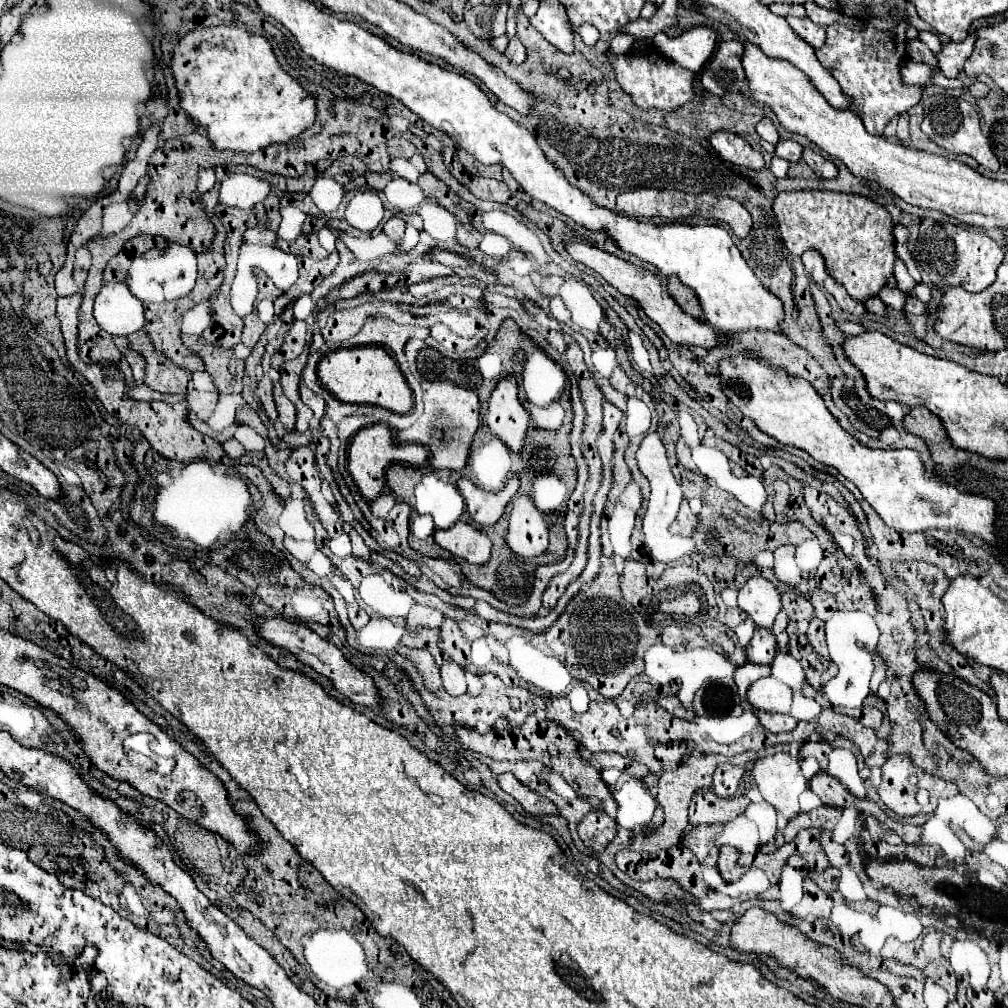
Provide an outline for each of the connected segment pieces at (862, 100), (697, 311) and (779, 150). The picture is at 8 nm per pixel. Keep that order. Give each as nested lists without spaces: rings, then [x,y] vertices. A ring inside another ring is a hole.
[[[897,12],[887,14],[885,20],[869,16],[859,30],[845,24],[831,24],[825,28],[825,44],[815,50],[825,70],[839,82],[841,92],[851,98],[849,110],[859,116],[865,128],[875,136],[881,136],[889,120],[915,106],[923,94],[921,86],[905,84],[901,78],[901,66],[907,60],[907,28],[909,20],[903,20]]]
[[[677,276],[667,278],[667,292],[669,296],[673,296],[673,300],[681,306],[683,312],[687,312],[693,318],[701,318],[701,306],[697,304],[695,292],[691,292],[691,288],[685,288],[681,280],[677,280]]]
[[[781,140],[777,144],[777,148],[775,148],[775,156],[785,158],[791,164],[797,164],[801,160],[801,156],[803,156],[803,146],[793,142],[793,140]]]

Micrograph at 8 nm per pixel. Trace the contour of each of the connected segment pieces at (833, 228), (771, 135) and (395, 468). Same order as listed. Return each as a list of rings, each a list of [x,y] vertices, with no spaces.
[[[823,190],[779,192],[773,210],[785,246],[799,256],[809,248],[817,248],[825,258],[829,274],[847,288],[851,298],[865,302],[869,296],[877,296],[885,280],[893,276],[893,220],[889,212],[873,200]]]
[[[759,122],[759,124],[757,124],[757,134],[759,134],[763,140],[771,142],[771,144],[777,144],[777,142],[779,142],[779,134],[777,134],[777,128],[775,128],[773,122]]]
[[[393,464],[387,470],[387,486],[391,488],[391,492],[401,498],[407,500],[407,496],[415,496],[413,490],[415,486],[421,482],[421,468],[413,468],[413,466],[401,466],[401,464]]]

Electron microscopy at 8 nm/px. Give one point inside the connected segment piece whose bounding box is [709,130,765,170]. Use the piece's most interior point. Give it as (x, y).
(731, 147)

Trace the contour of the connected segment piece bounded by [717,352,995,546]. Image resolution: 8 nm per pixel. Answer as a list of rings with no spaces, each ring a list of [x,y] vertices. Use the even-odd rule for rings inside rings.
[[[737,354],[719,360],[719,378],[723,394],[747,416],[757,428],[777,442],[795,446],[813,456],[815,462],[835,468],[851,480],[863,498],[877,510],[883,522],[901,532],[923,532],[927,528],[943,528],[965,534],[975,534],[993,546],[995,504],[981,496],[969,496],[949,488],[945,482],[927,478],[925,466],[915,450],[871,450],[847,434],[825,408],[823,398],[813,386],[787,374],[783,368],[773,368],[757,354]]]

